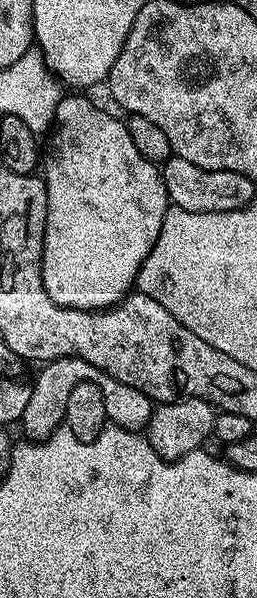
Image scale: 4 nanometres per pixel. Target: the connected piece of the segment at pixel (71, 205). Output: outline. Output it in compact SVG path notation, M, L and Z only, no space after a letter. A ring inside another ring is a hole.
M87 95L60 96L59 106L55 112L53 128L50 130L51 146L45 149L45 180L47 183L47 234L43 240L43 282L45 291L53 303L64 305L70 309L108 309L118 301L122 301L132 292L137 275L141 271L141 263L153 251L153 243L157 243L157 235L161 235L161 223L165 223L165 215L169 208L165 183L160 166L154 161L145 159L141 151L129 139L129 131L122 120L118 121L111 113L106 113L99 105L94 105Z

